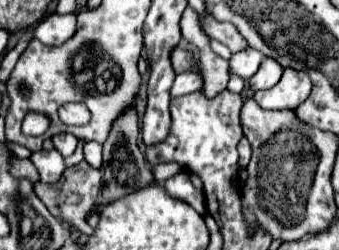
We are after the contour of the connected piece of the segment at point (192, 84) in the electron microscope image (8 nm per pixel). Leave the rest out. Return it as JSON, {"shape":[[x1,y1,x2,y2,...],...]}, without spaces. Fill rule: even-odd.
{"shape":[[189,71,189,73,179,73,175,77,175,83,171,87,171,95,177,97,177,95,187,95,187,93,195,93,199,91,203,85,203,81,199,79,199,73,195,71]]}

